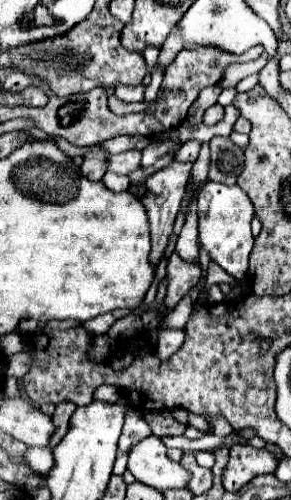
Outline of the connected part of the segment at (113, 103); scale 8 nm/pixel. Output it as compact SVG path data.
M109 95L107 99L107 105L109 109L115 113L115 115L129 115L129 113L141 113L141 111L147 111L153 103L123 103L119 101L115 95Z

